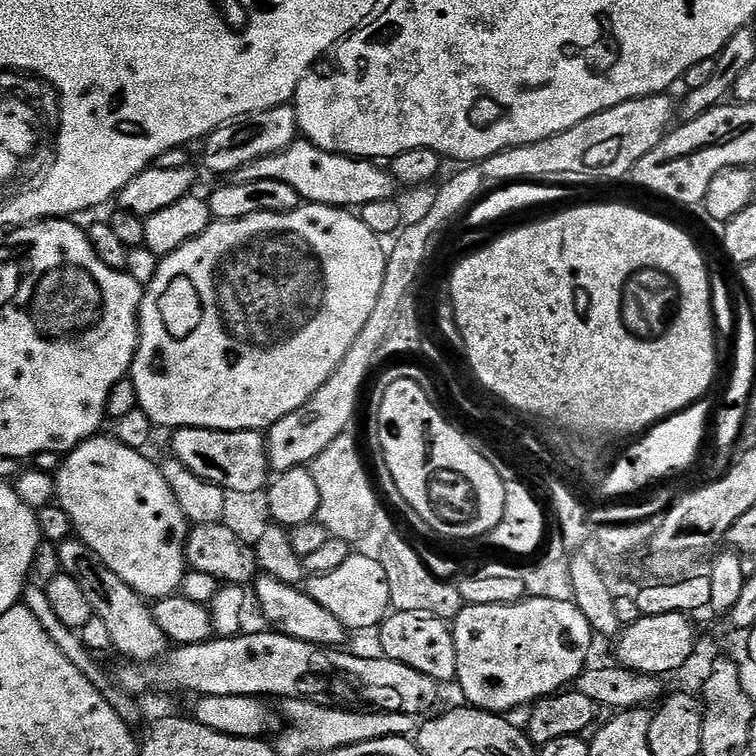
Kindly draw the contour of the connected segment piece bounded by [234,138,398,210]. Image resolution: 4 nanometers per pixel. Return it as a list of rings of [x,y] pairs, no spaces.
[[[297,138],[292,145],[278,154],[270,154],[266,158],[258,158],[258,162],[250,162],[242,166],[234,174],[237,184],[246,182],[286,182],[290,190],[298,193],[301,201],[309,204],[325,204],[331,208],[343,208],[345,210],[359,209],[362,204],[370,202],[382,202],[393,199],[397,195],[398,185],[387,167],[379,168],[379,163],[368,158],[357,158],[354,156],[340,156],[337,152],[327,152],[318,146],[314,146],[303,138]]]

